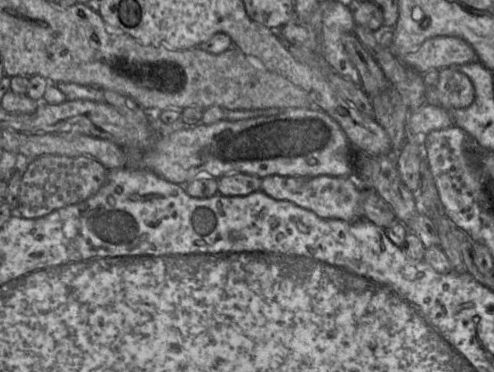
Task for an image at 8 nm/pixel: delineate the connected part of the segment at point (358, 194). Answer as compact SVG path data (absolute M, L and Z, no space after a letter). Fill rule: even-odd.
M280 176L262 178L261 191L268 196L314 212L323 219L340 219L354 222L362 218L362 187L353 177L319 176Z

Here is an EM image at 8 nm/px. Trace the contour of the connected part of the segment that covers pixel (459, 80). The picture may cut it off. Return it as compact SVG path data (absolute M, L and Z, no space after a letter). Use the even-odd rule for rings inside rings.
M446 67L439 70L433 97L445 109L466 108L475 99L475 89L467 75L452 67Z

